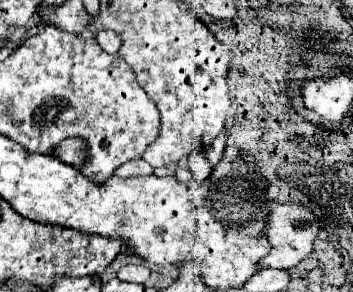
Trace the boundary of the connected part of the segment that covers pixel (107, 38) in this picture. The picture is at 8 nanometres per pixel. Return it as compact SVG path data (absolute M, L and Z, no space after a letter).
M99 30L95 39L107 53L117 53L117 49L119 49L119 45L121 45L121 39L111 30Z

